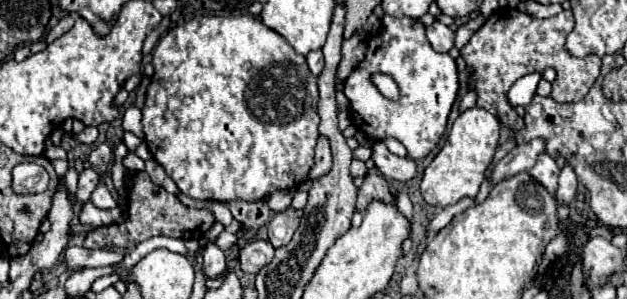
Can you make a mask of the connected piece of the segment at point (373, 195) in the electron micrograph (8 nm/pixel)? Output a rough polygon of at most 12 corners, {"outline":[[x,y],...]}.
{"outline":[[379,173],[365,175],[357,211],[371,201],[395,205],[389,183]]}

